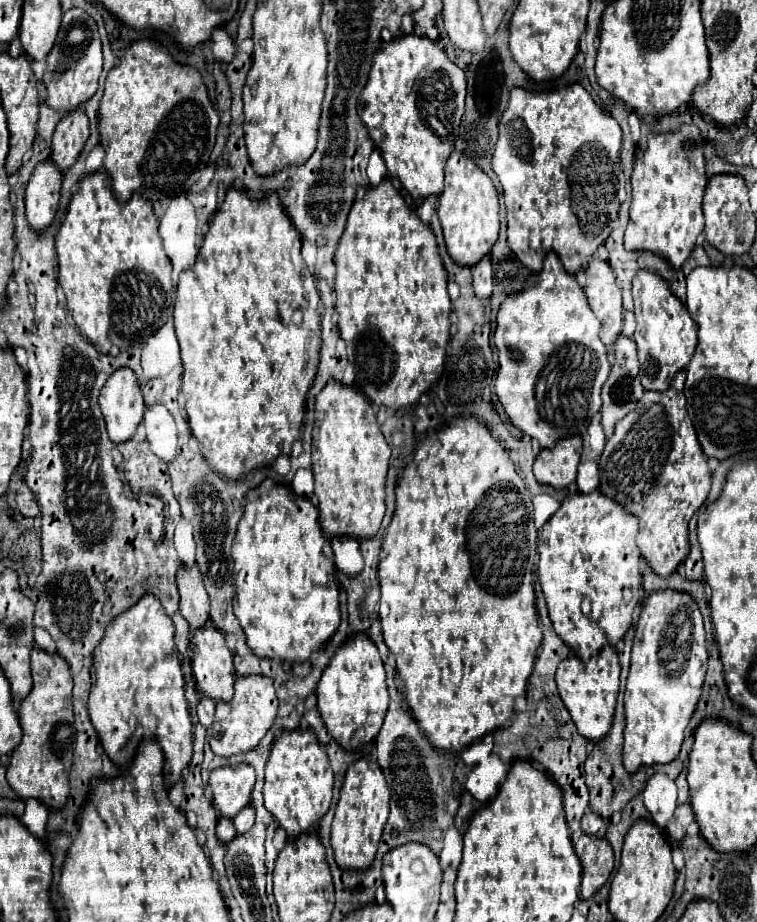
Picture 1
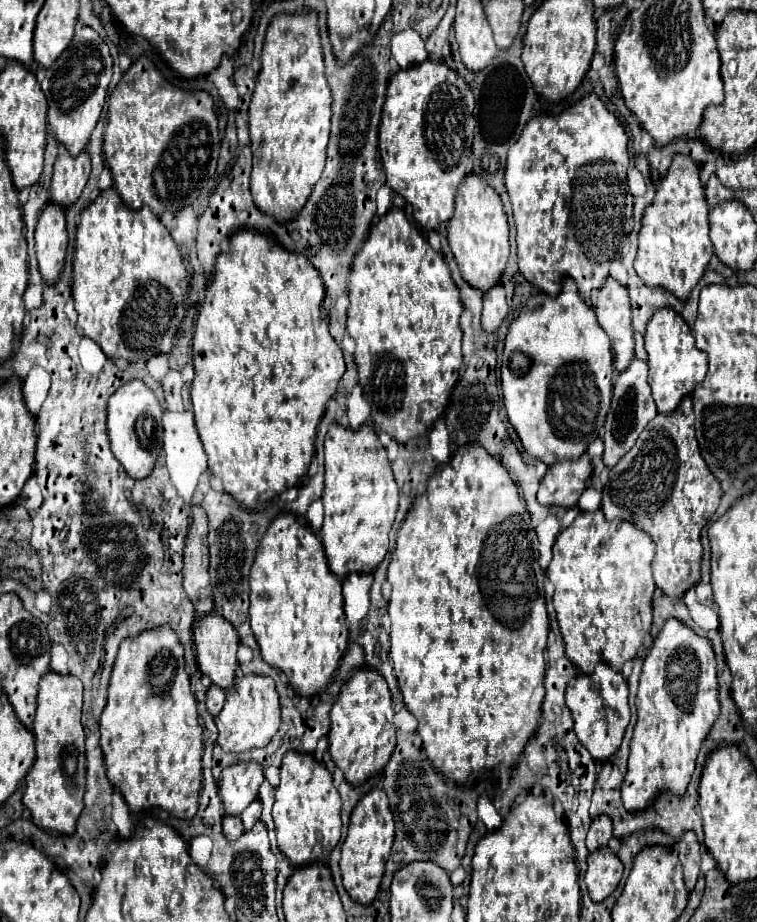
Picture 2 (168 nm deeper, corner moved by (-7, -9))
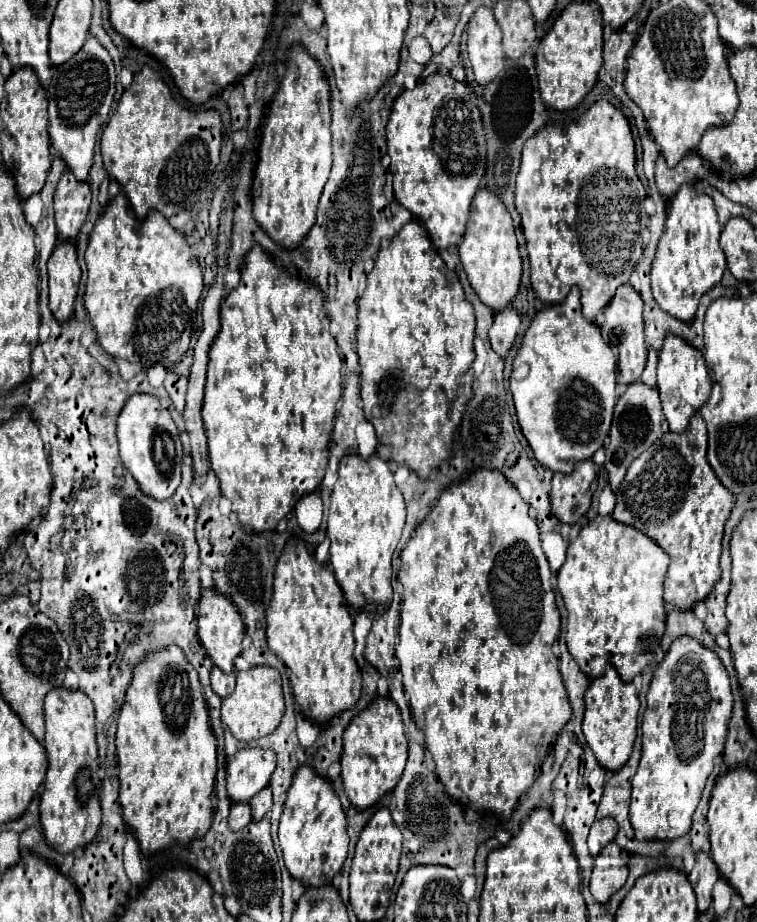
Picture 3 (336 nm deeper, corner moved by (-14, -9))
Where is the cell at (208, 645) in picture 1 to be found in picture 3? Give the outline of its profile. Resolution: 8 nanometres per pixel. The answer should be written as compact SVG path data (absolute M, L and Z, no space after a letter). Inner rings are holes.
M214 588L202 590L202 596L198 600L198 638L202 646L206 648L212 662L222 672L232 672L234 658L242 652L242 638L244 638L244 622L240 618L238 608L226 598L220 596Z

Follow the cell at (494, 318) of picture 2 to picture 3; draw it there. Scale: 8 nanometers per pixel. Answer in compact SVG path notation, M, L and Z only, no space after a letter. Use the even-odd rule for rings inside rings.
M504 308L494 314L494 324L490 328L490 346L500 356L506 358L506 354L514 348L520 328L520 316L514 308Z

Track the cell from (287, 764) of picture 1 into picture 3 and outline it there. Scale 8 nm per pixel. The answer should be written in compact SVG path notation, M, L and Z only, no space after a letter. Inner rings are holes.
M302 766L288 790L284 812L280 818L280 848L284 854L284 864L290 876L304 886L326 886L338 874L348 856L348 834L346 834L346 814L332 784L320 778L312 768Z

